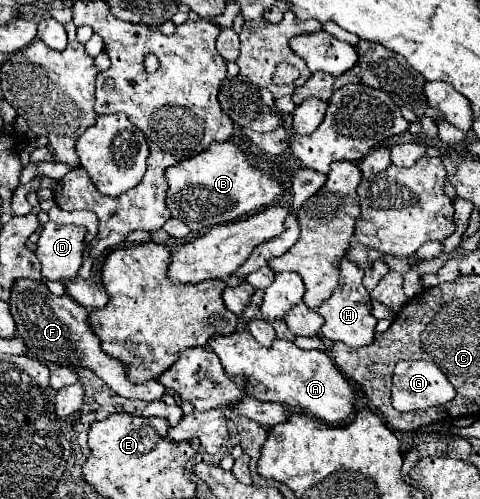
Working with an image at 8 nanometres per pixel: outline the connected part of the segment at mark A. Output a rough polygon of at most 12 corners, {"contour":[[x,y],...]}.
{"contour":[[213,335],[247,397],[331,425],[355,392],[333,359],[275,339]]}

